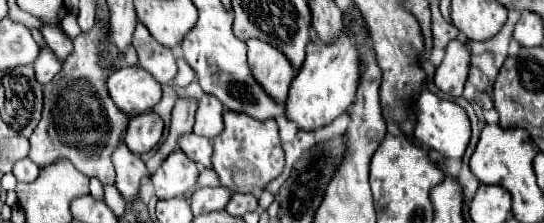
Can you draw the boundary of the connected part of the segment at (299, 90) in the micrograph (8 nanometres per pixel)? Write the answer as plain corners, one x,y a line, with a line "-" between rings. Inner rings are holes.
347,29
339,37
339,41
331,47
313,41
307,49
307,57
305,63
301,65
301,71
295,75
291,83
285,105
285,117
293,121
299,131
317,131
321,127
327,127
349,109
355,97
357,83
359,83
359,59

